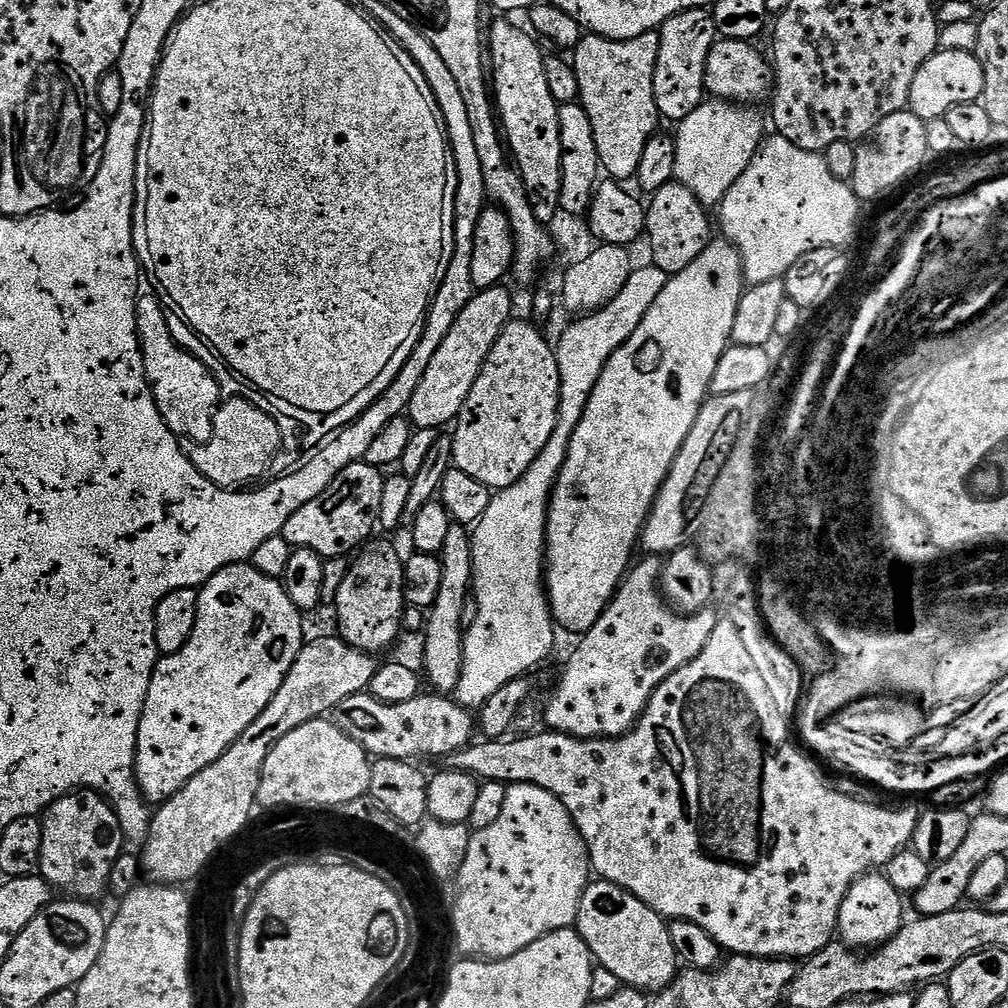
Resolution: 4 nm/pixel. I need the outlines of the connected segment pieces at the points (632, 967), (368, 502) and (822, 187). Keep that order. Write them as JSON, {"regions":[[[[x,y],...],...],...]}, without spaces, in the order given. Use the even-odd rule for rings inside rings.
{"regions":[[[[596,878],[589,883],[582,894],[574,927],[592,951],[593,961],[599,967],[610,970],[621,985],[638,988],[645,994],[658,994],[670,987],[672,979],[678,974],[678,957],[674,942],[670,942],[665,917],[609,880]]],[[[363,462],[346,466],[318,498],[306,502],[306,506],[286,522],[284,540],[293,548],[309,548],[325,558],[355,553],[373,535],[371,532],[377,531],[385,479],[381,469]]],[[[772,134],[761,143],[760,148],[750,162],[750,166],[746,166],[742,178],[738,178],[738,182],[734,182],[734,186],[730,186],[730,190],[726,190],[726,198],[718,206],[718,213],[720,212],[718,228],[719,231],[720,228],[724,231],[721,232],[723,239],[734,245],[738,250],[740,261],[742,262],[742,270],[744,271],[744,283],[751,286],[753,284],[761,284],[762,282],[783,280],[784,275],[790,270],[790,266],[794,266],[794,262],[798,262],[798,258],[810,254],[810,250],[822,250],[823,248],[843,249],[845,247],[844,243],[856,232],[856,223],[860,220],[860,208],[862,208],[862,202],[855,192],[852,191],[851,183],[847,180],[834,178],[834,174],[830,174],[830,169],[826,167],[826,162],[822,159],[821,153],[802,150],[802,146],[794,146],[794,142],[786,142],[786,138]]]]}

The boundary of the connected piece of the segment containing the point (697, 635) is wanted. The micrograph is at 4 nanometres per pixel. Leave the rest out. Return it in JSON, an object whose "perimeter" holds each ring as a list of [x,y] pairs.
{"perimeter":[[[656,558],[644,559],[648,560],[631,565],[598,622],[594,622],[592,629],[579,637],[580,645],[573,650],[572,657],[560,676],[560,685],[544,712],[548,719],[547,727],[551,731],[569,732],[571,736],[580,736],[583,740],[625,736],[629,730],[635,728],[648,699],[658,685],[670,678],[670,674],[698,658],[706,642],[710,642],[710,634],[714,634],[718,619],[717,613],[703,610],[687,615],[673,610],[666,603],[661,591],[661,561]]]}

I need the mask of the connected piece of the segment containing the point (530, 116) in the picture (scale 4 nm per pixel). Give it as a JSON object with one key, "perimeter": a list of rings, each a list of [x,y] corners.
{"perimeter":[[[500,18],[500,21],[486,32],[486,52],[490,57],[490,91],[494,97],[494,107],[507,151],[514,157],[515,167],[524,180],[524,189],[532,213],[539,224],[548,226],[554,214],[560,210],[562,194],[562,138],[558,130],[560,105],[557,104],[554,94],[550,94],[550,86],[546,83],[545,56],[540,52],[537,37],[531,31],[523,32],[518,25],[511,24],[508,20],[511,19]]]}

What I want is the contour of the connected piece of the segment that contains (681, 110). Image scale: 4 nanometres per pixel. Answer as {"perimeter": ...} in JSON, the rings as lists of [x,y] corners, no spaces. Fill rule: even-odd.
{"perimeter":[[[695,8],[674,14],[674,18],[667,20],[658,31],[660,45],[658,62],[654,66],[654,102],[665,121],[679,122],[686,118],[686,114],[694,114],[706,99],[706,58],[718,39],[716,23],[709,9]]]}

